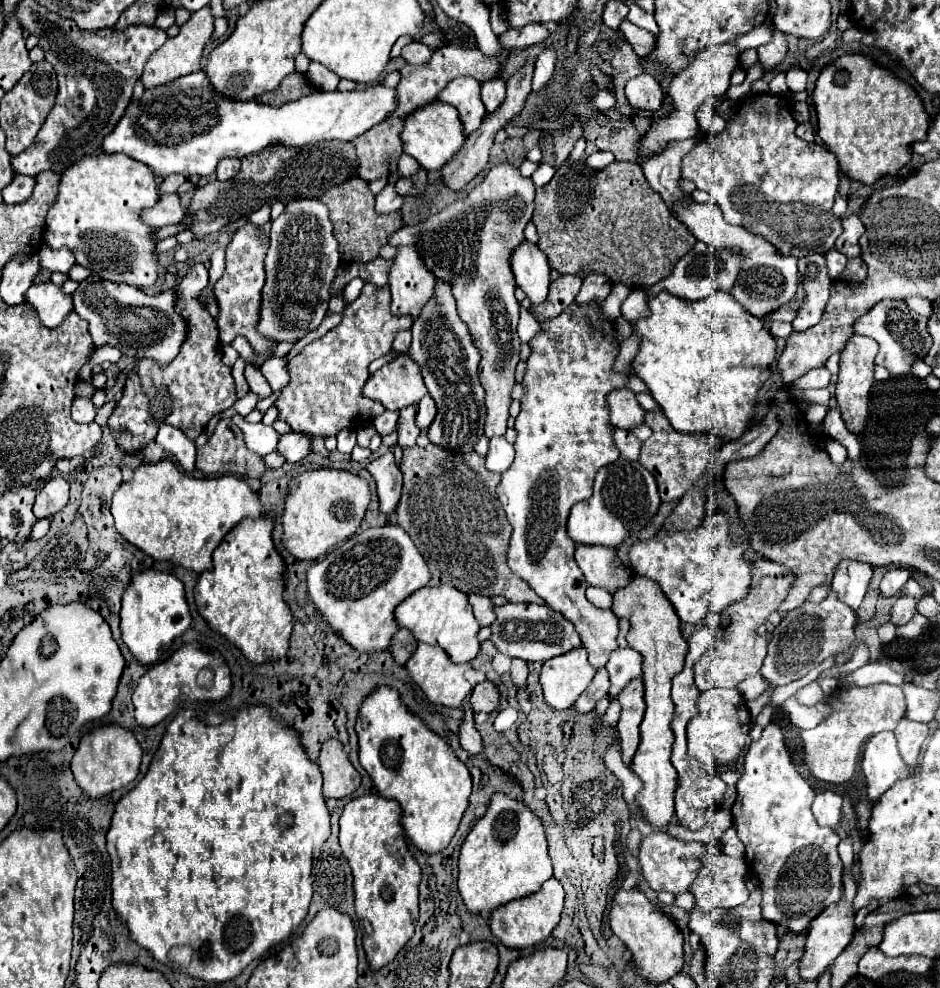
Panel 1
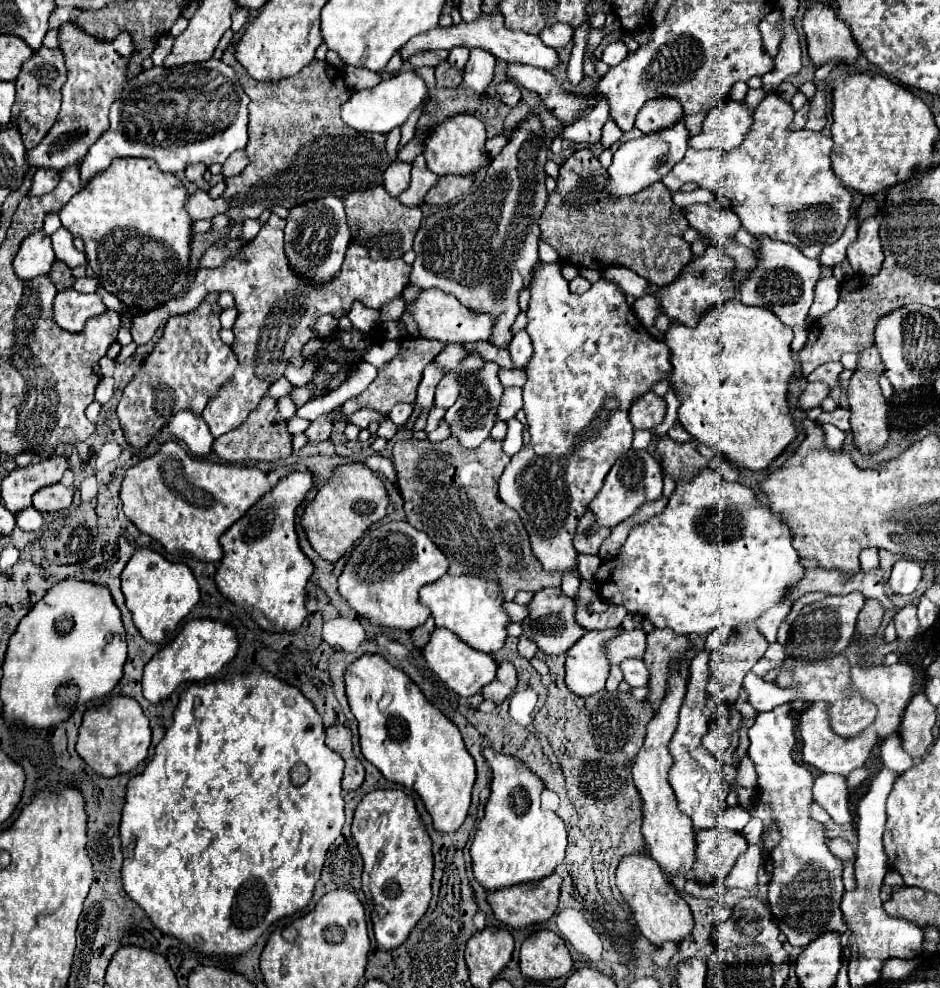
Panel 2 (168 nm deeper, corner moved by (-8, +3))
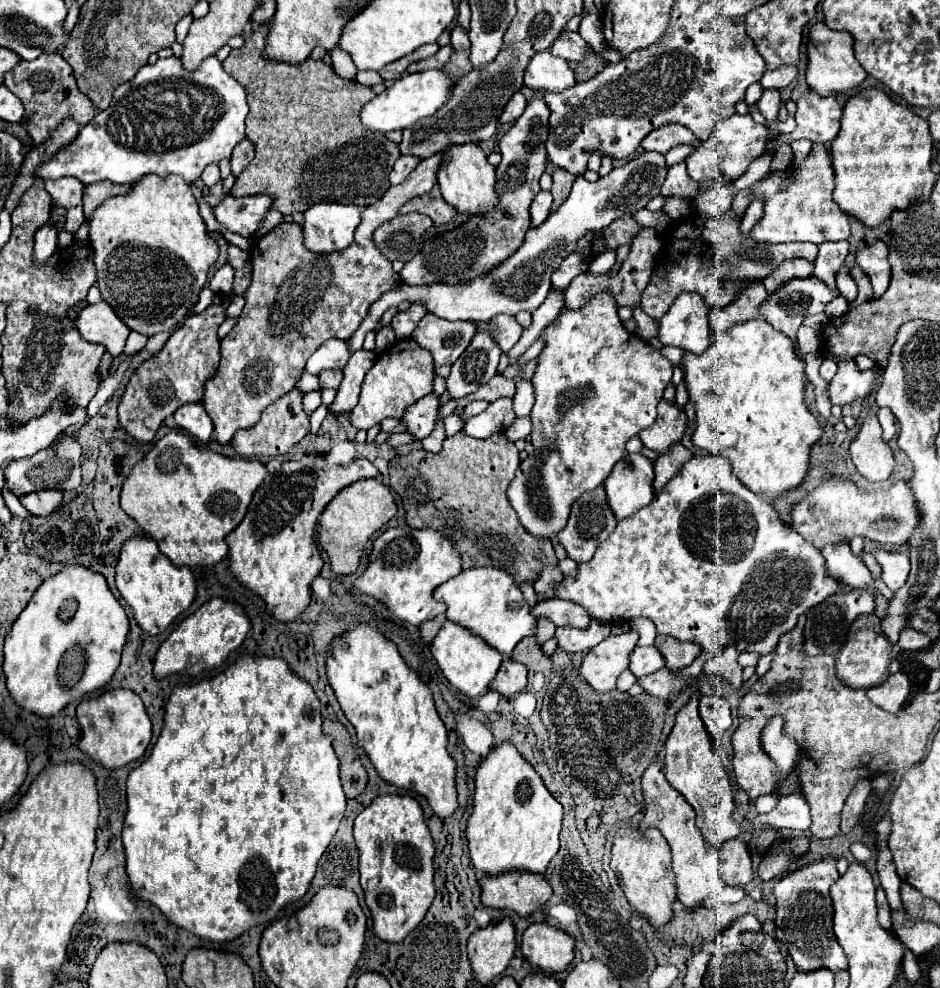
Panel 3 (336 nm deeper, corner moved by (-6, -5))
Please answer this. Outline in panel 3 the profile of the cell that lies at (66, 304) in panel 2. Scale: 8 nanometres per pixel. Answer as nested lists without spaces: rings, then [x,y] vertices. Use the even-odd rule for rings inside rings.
[[[106,301],[84,307],[74,323],[86,341],[104,345],[112,357],[118,357],[124,351],[130,329]]]

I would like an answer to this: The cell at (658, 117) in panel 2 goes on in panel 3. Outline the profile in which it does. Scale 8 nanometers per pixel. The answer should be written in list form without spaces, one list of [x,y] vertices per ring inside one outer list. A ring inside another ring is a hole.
[[[664,125],[642,141],[644,151],[656,151],[662,155],[676,145],[696,145],[696,137],[682,125]]]

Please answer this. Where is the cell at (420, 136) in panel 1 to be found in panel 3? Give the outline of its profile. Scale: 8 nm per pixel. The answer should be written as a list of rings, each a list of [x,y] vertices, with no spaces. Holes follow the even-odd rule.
[[[474,143],[452,145],[452,147],[448,147],[446,157],[450,157],[448,163],[442,165],[442,169],[438,171],[438,185],[440,185],[442,197],[446,201],[450,201],[450,205],[458,213],[464,213],[464,215],[470,215],[470,217],[486,215],[488,211],[492,211],[498,205],[500,195],[496,193],[496,187],[494,187],[496,185],[494,167],[488,163],[482,149]]]

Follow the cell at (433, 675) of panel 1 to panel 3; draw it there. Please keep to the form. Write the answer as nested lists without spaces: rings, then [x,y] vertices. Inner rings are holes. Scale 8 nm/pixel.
[[[446,621],[442,625],[442,629],[438,631],[438,635],[434,637],[434,641],[432,641],[432,655],[438,661],[442,673],[446,675],[446,679],[456,689],[466,693],[468,697],[484,695],[488,691],[492,679],[496,677],[500,663],[502,663],[502,653],[498,653],[484,639],[478,639],[478,635],[474,635],[470,629],[458,625],[454,621]]]

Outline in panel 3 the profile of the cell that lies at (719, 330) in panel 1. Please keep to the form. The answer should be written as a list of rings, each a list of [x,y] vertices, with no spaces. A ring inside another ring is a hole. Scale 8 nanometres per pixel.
[[[752,319],[734,325],[728,333],[712,335],[712,343],[702,355],[684,353],[684,381],[696,405],[696,429],[692,443],[712,455],[730,459],[732,473],[760,499],[774,501],[796,489],[810,467],[810,449],[820,441],[824,429],[820,419],[806,405],[806,363],[796,355],[794,341],[778,333],[768,321]]]

